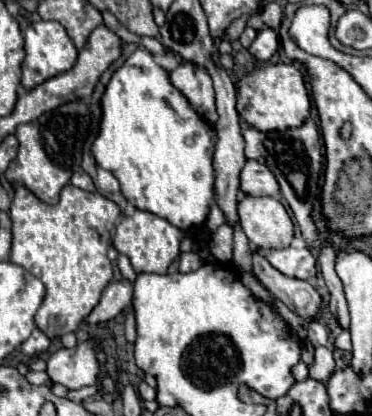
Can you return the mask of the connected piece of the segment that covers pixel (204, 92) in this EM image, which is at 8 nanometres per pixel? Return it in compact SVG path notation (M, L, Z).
M183 62L169 72L169 80L191 102L193 110L201 118L209 124L217 122L213 82L205 69L195 66L193 62Z

